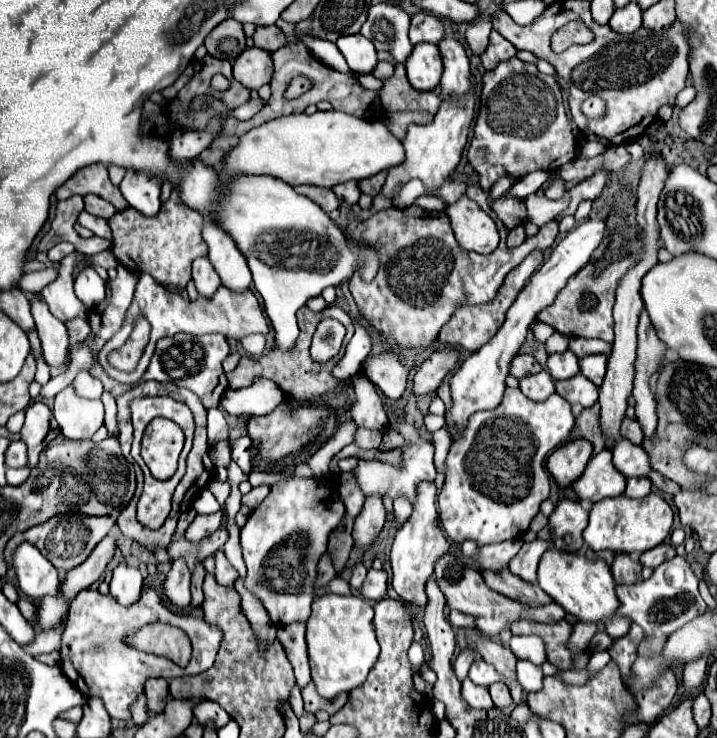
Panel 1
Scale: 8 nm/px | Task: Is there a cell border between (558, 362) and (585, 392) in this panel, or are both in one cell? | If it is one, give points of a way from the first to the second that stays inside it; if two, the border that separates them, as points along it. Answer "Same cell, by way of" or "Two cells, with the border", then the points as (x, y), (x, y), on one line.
Two cells, with the border (554, 381), (570, 379), (571, 377), (575, 377), (575, 375), (577, 375), (577, 373), (580, 372)

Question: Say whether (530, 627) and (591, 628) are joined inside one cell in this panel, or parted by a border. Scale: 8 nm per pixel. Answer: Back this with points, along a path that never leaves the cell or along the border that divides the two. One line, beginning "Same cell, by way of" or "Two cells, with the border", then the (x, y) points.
Two cells, with the border (574, 627), (572, 638), (570, 638), (568, 646), (571, 648), (572, 652), (577, 653)

